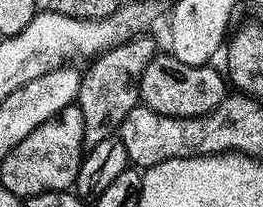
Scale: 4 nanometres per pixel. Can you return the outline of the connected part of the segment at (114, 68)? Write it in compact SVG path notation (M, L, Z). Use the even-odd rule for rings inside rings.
M146 37L133 38L103 51L93 59L94 64L87 71L83 71L76 105L84 117L84 152L91 151L101 141L113 137L122 125L124 117L139 103L138 81L142 78L143 69L158 52L155 42Z

